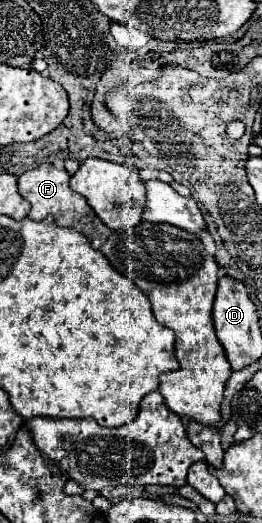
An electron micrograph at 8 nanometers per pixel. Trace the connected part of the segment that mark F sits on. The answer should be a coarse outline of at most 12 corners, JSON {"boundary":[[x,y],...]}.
{"boundary":[[52,164],[24,172],[18,192],[28,218],[48,214],[76,228],[100,250],[110,228],[86,198],[70,188],[70,174]]}

